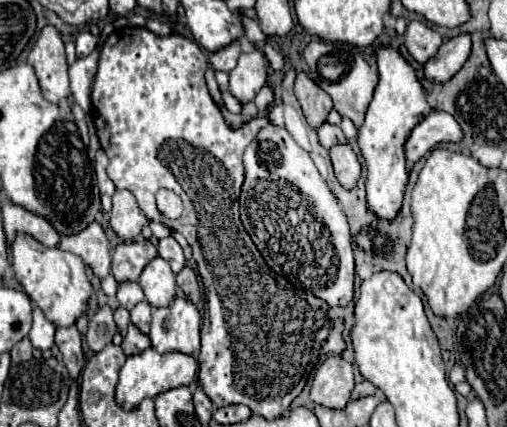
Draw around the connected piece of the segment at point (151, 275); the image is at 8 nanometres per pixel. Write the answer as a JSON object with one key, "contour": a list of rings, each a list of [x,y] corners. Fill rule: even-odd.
{"contour":[[[156,257],[146,265],[138,283],[152,307],[166,307],[176,295],[176,275],[162,257]]]}

